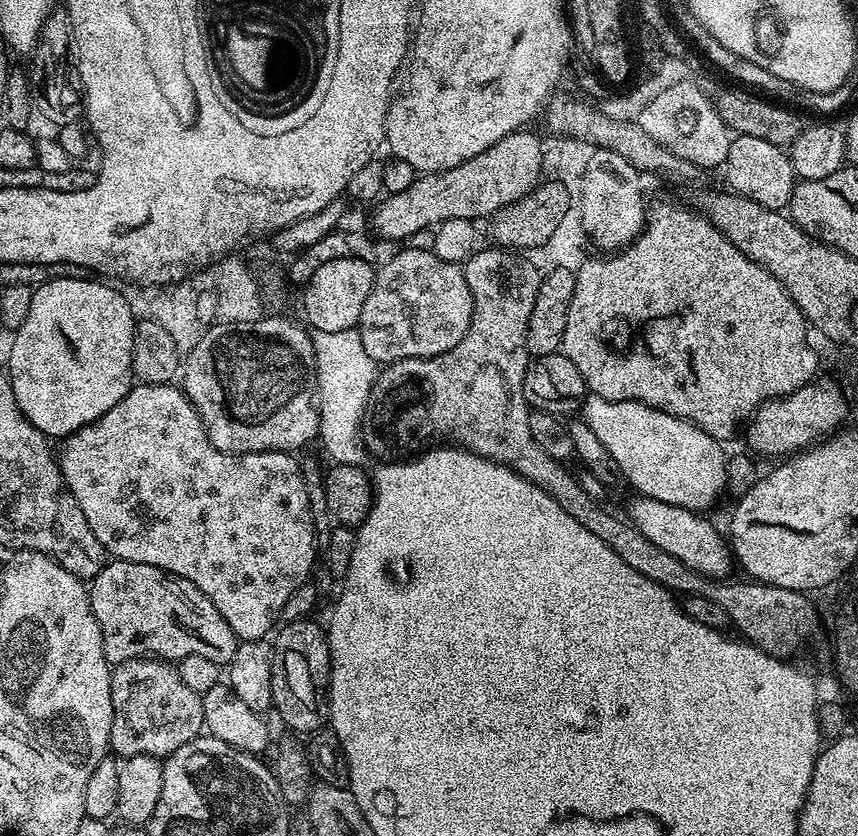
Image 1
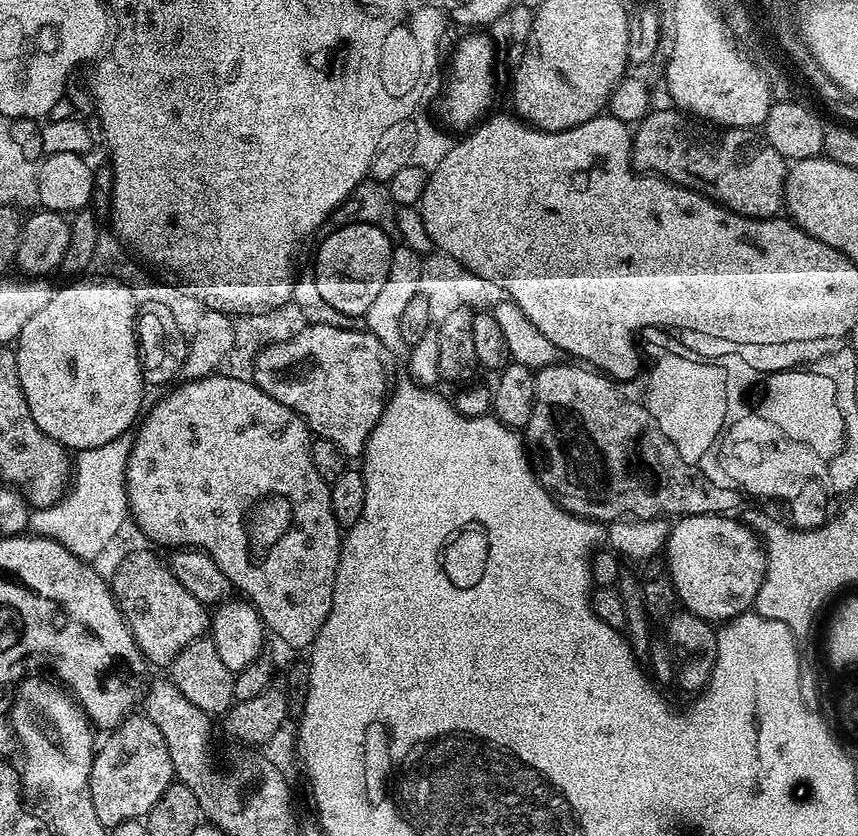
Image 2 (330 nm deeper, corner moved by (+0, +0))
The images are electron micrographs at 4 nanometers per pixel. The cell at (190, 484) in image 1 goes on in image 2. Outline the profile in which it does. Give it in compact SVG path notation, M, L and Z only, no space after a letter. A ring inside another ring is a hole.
M211 374L200 379L185 379L180 383L168 390L173 392L166 393L152 409L149 407L143 413L135 429L136 436L131 437L128 464L124 472L124 488L128 493L128 511L131 519L136 519L137 526L156 544L165 544L166 547L172 548L171 550L199 550L208 553L208 557L218 566L218 570L222 570L222 574L230 578L233 589L239 595L241 592L244 595L241 597L255 608L256 613L270 629L271 635L273 632L282 643L289 644L292 648L311 649L318 630L322 630L330 614L330 606L334 602L334 582L338 574L342 543L342 530L330 506L329 481L324 480L322 474L318 474L318 470L314 470L313 433L307 422L294 409L282 406L278 398L270 398L270 394L266 394L257 384L252 383L251 379L239 380L227 374Z

